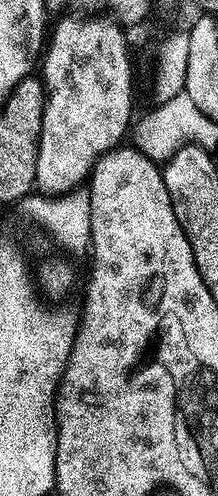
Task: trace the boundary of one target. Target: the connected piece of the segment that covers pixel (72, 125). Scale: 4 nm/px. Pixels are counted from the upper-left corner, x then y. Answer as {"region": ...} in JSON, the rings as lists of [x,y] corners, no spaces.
{"region":[[[70,17],[74,19],[61,18],[62,20],[56,27],[53,28],[47,49],[45,50],[42,59],[42,82],[46,91],[46,105],[43,113],[43,128],[41,130],[41,139],[39,145],[39,159],[37,161],[36,186],[35,190],[39,196],[43,198],[60,198],[63,195],[68,195],[70,192],[77,190],[83,186],[92,176],[98,160],[105,154],[116,149],[123,141],[122,135],[131,126],[134,115],[134,97],[132,95],[132,65],[130,63],[130,46],[126,40],[125,30],[113,20],[102,21],[100,17],[94,17],[92,21],[84,21],[82,17]]]}

